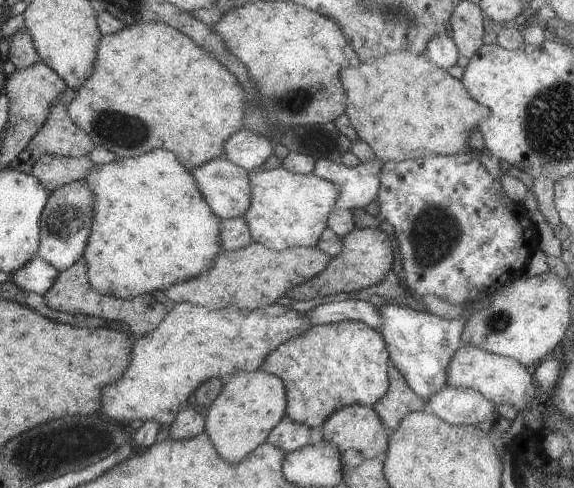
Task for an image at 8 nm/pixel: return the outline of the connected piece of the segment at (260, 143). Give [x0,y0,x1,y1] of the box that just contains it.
[220,128,273,171]

